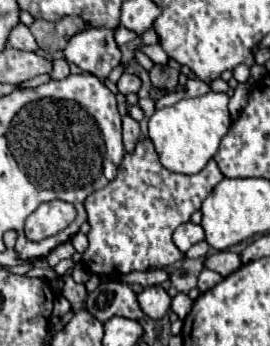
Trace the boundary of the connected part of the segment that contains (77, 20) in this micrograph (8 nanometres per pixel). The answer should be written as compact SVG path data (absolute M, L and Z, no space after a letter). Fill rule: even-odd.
M64 16L58 22L48 20L34 20L30 26L30 32L34 34L38 46L44 52L58 52L66 46L68 38L76 34L80 28L84 28L84 20L80 16Z

